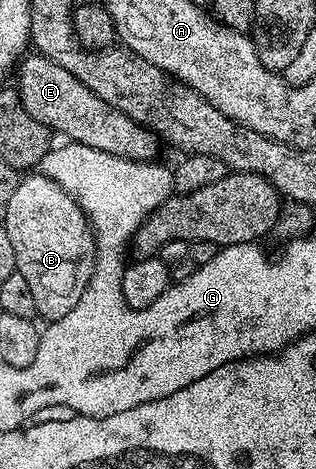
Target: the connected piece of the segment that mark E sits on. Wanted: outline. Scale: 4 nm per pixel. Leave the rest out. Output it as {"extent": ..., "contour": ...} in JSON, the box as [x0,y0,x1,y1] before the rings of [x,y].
{"extent":[16,54,160,161],"contour":[[[26,54],[16,68],[16,91],[24,110],[36,118],[36,122],[49,126],[55,133],[63,132],[67,141],[92,146],[108,154],[116,154],[129,160],[153,161],[158,152],[160,137],[152,128],[138,124],[119,108],[114,108],[76,78],[68,74],[64,66],[52,62],[41,54]]]}

